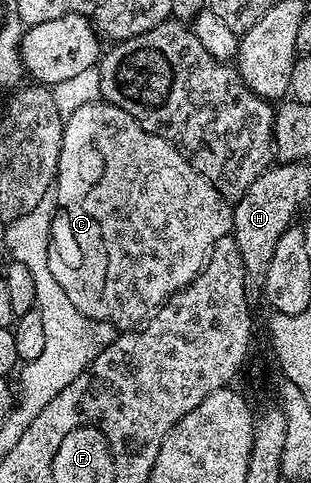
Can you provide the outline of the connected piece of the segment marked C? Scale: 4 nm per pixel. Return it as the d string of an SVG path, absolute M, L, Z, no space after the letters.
M99 100L92 104L84 104L76 108L65 119L62 127L62 147L58 157L58 172L52 187L52 197L56 203L54 219L50 225L50 243L48 244L48 268L52 268L52 276L56 276L56 284L64 288L64 296L76 304L84 316L95 318L101 322L110 322L119 331L125 332L131 328L137 328L154 313L158 307L195 278L204 268L206 259L210 256L210 249L216 244L216 240L231 237L234 228L234 212L231 203L212 183L200 172L196 172L186 162L186 155L179 150L173 142L165 142L160 136L152 132L144 132L128 112L113 106L110 102Z

